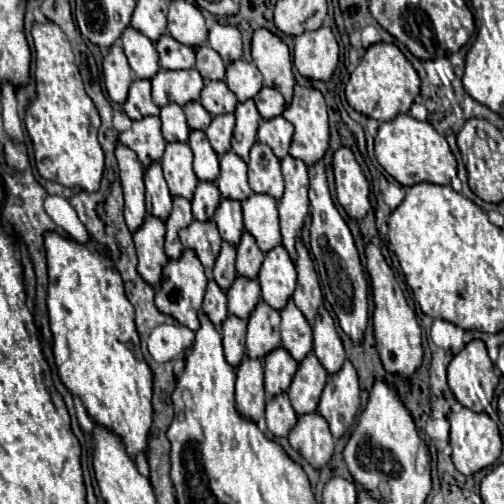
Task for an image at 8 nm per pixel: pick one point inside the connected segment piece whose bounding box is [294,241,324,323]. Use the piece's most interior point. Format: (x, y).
(308, 297)

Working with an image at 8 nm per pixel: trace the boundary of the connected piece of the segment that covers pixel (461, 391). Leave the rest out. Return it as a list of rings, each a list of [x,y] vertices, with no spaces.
[[[480,339],[470,341],[448,365],[448,387],[456,399],[472,411],[486,411],[496,383],[496,369]]]

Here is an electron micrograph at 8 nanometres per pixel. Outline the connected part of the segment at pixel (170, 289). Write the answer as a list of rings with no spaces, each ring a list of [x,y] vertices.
[[[184,251],[180,259],[168,261],[168,265],[164,267],[162,285],[160,289],[156,289],[156,307],[160,313],[174,317],[180,325],[196,331],[200,327],[198,311],[202,307],[206,285],[208,285],[208,277],[204,273],[204,267],[200,267],[200,261],[196,259],[196,255],[188,255],[188,251]]]

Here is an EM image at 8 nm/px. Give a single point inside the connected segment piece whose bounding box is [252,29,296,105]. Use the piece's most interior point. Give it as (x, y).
(271, 56)

